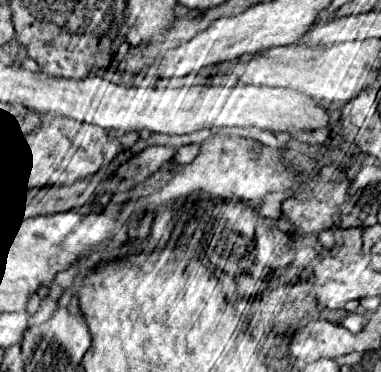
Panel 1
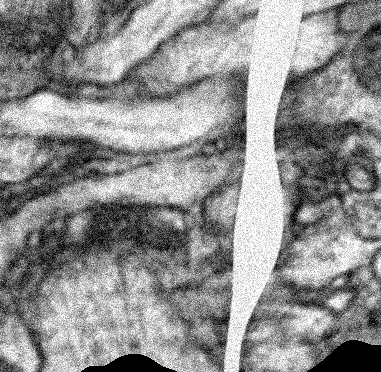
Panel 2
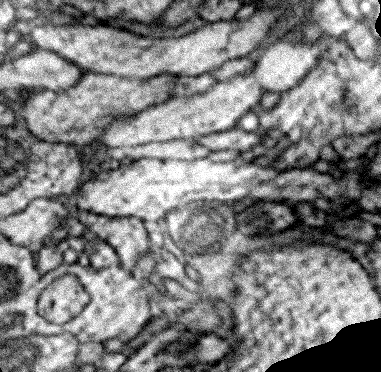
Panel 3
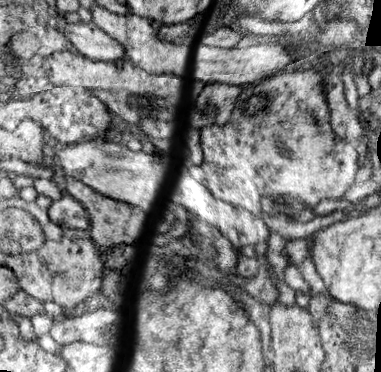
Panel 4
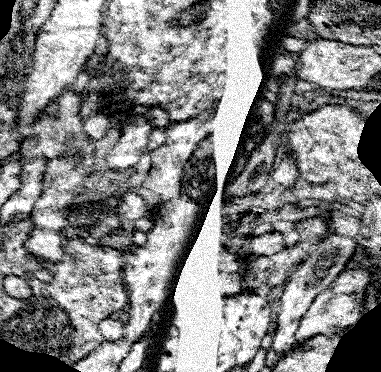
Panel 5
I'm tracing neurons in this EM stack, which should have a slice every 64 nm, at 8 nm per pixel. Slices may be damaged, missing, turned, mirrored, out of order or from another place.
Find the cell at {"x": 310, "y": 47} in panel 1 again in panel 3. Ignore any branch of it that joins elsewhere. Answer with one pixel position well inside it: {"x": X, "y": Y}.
{"x": 84, "y": 116}

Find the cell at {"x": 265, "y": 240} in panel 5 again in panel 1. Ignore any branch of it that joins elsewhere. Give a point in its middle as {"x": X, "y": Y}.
{"x": 274, "y": 249}

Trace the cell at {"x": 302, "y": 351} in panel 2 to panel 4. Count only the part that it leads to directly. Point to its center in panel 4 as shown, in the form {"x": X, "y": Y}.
{"x": 89, "y": 368}

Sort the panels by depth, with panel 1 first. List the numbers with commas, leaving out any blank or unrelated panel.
1, 2, 3, 4, 5

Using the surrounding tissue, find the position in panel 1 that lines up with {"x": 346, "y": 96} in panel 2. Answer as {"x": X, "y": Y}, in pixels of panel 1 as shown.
{"x": 370, "y": 131}

